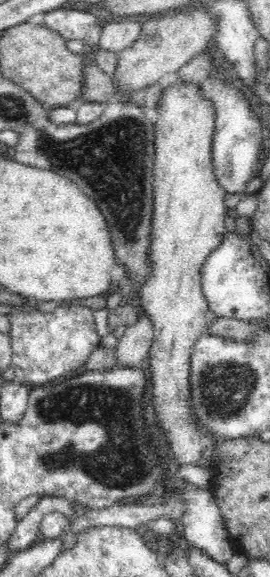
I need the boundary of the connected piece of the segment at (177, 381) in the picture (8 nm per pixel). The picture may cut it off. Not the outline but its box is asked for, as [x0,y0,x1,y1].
[138,81,227,469]

